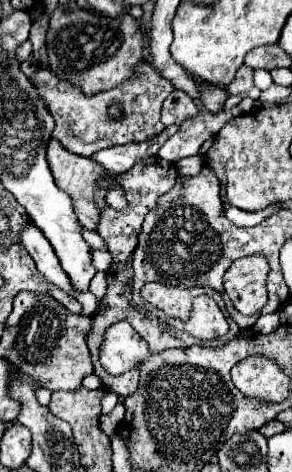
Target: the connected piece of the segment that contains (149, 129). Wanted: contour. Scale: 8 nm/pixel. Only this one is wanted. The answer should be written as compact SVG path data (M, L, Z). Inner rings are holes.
M140 62L134 68L134 76L128 78L126 82L118 84L112 90L98 92L92 96L86 96L82 90L78 90L78 86L66 80L60 80L52 70L42 68L42 66L38 66L34 76L30 76L30 82L36 86L48 112L56 120L52 138L58 140L72 154L86 156L86 158L102 148L110 148L116 144L128 144L128 142L142 142L142 140L150 140L158 136L164 130L160 122L162 102L174 90L170 82L160 78L148 62ZM112 102L122 104L124 116L120 120L110 120L108 116L108 104Z

